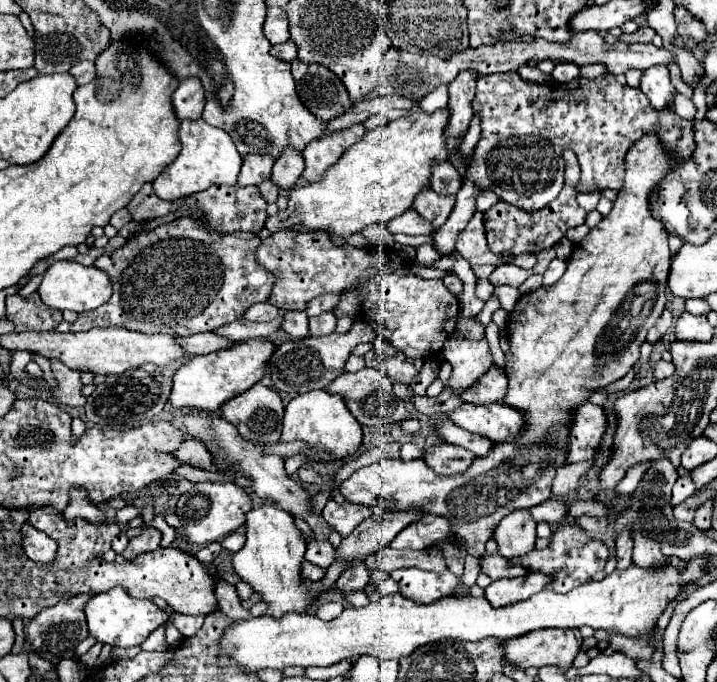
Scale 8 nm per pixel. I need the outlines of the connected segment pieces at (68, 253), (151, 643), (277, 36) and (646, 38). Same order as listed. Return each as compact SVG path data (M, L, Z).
M65 246L60 251L52 255L49 259L48 267L58 260L73 259L78 255L78 251L74 246Z
M174 611L170 613L170 617L168 617L168 621L164 623L164 625L160 625L158 629L154 629L150 635L148 635L148 639L146 639L141 646L141 649L144 651L160 651L160 649L164 649L166 647L166 639L164 639L164 629L166 629L166 625L170 625L172 623L172 617L174 617Z
M280 7L267 8L264 35L272 45L278 45L290 39L287 15Z
M640 27L634 35L622 35L618 41L626 41L626 43L650 43L654 37L654 31L650 27Z

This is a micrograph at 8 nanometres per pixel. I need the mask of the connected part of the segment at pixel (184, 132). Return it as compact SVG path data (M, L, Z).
M204 119L196 121L182 121L180 123L180 143L182 151L178 157L154 179L154 193L164 201L174 201L198 191L204 191L212 185L236 185L240 167L242 167L242 155L238 155L230 135L226 131L208 125Z

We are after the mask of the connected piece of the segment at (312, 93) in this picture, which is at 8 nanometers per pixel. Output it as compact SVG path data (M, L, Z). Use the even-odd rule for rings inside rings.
M292 61L296 91L304 107L322 121L342 115L352 103L344 83L324 65L306 65Z

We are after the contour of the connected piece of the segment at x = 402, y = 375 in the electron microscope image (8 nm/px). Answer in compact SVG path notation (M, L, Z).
M406 357L404 361L402 359L400 361L398 359L388 359L386 367L388 367L388 373L394 381L402 381L402 383L410 385L418 377L418 373L422 371L424 359L410 359L410 357Z

